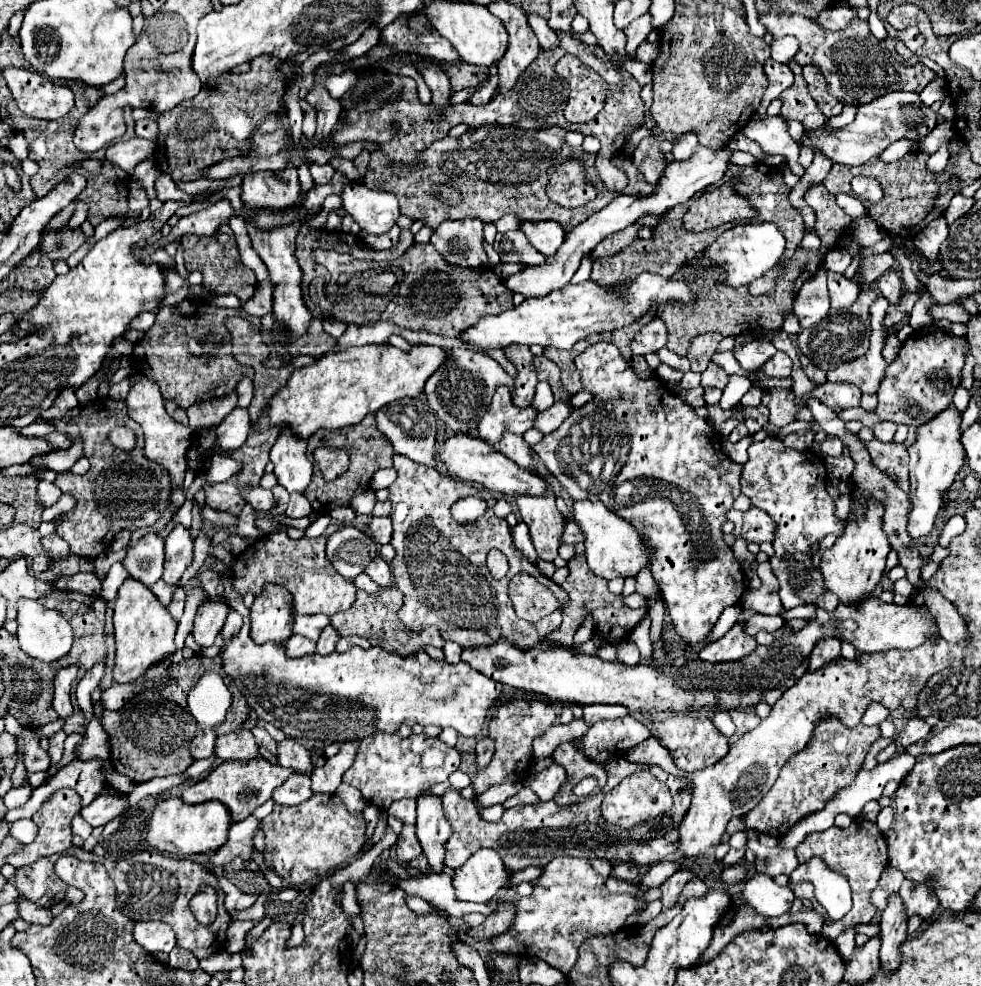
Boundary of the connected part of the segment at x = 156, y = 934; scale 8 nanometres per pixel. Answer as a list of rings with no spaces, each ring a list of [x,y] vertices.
[[[159,921],[137,923],[135,931],[133,931],[133,937],[149,953],[157,953],[157,951],[169,953],[175,947],[173,929],[165,923],[159,923]]]

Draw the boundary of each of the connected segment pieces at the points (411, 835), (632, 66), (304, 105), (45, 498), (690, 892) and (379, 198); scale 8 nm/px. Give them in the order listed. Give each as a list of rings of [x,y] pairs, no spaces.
[[[403,825],[403,831],[399,833],[395,845],[395,853],[403,863],[409,863],[421,855],[421,845],[417,845],[417,837],[415,837],[415,825]]]
[[[627,57],[625,59],[625,71],[631,73],[641,87],[651,83],[651,73],[649,73],[649,65],[647,63],[641,63],[641,61],[633,59],[633,57]]]
[[[301,99],[301,108],[304,111],[304,120],[302,131],[303,135],[306,137],[308,141],[311,141],[312,137],[316,131],[316,111],[305,101],[305,99]]]
[[[45,480],[38,481],[37,497],[43,508],[51,507],[51,505],[55,504],[61,494],[62,491],[54,483]]]
[[[693,879],[693,881],[689,881],[685,887],[683,887],[683,891],[681,891],[681,895],[679,895],[679,905],[683,905],[689,897],[699,897],[699,895],[705,895],[705,891],[707,891],[707,885],[701,881],[701,879]]]
[[[349,183],[341,193],[345,211],[359,223],[361,229],[381,235],[397,223],[397,197],[385,191],[373,191],[363,183]]]

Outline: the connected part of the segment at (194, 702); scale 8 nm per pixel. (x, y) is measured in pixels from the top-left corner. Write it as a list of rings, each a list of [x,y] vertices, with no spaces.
[[[205,673],[189,693],[187,701],[197,723],[197,733],[191,741],[191,753],[195,759],[207,759],[215,751],[215,725],[225,721],[225,713],[231,705],[231,693],[219,673]]]

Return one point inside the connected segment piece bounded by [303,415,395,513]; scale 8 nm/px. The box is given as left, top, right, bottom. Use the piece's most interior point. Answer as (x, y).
(374, 452)

